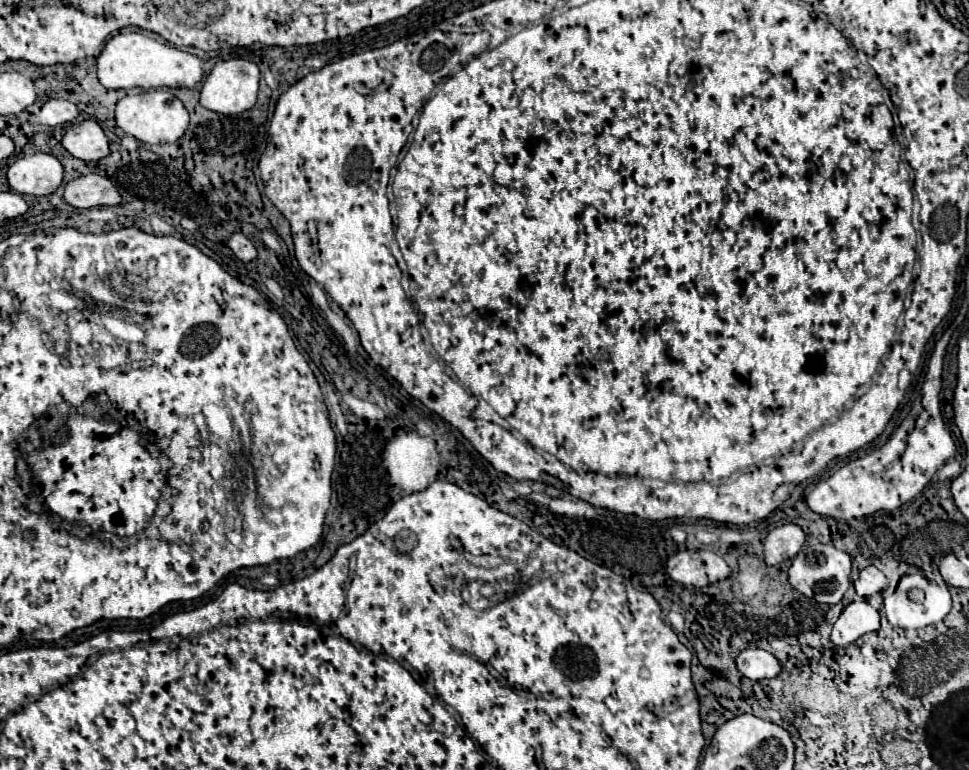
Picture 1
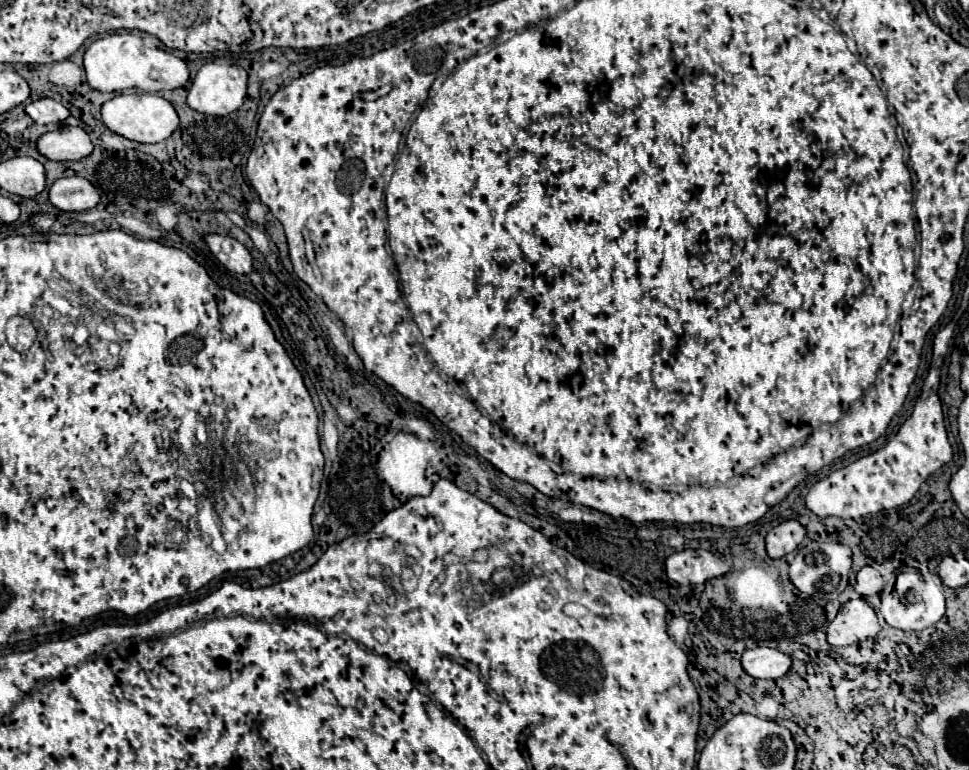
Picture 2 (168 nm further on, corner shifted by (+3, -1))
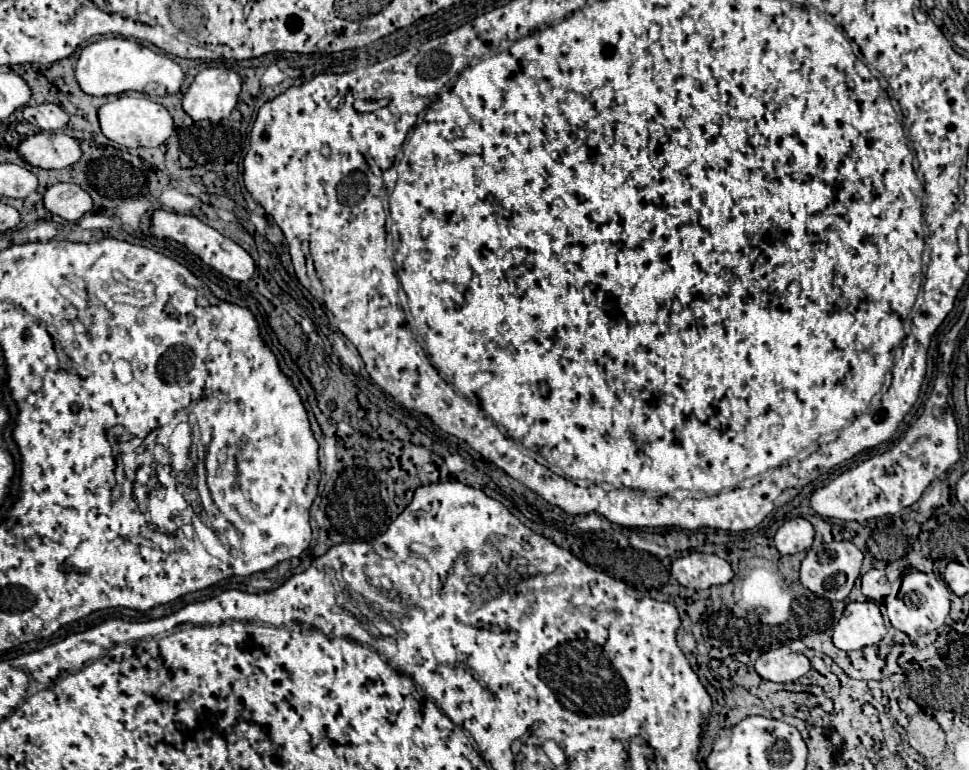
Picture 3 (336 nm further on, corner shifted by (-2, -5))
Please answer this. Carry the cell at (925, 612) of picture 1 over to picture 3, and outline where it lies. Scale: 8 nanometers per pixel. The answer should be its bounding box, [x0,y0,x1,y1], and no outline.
[886,570,950,636]

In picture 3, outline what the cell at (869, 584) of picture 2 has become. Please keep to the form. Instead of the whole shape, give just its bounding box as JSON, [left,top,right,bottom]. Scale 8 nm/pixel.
[862,570,890,600]

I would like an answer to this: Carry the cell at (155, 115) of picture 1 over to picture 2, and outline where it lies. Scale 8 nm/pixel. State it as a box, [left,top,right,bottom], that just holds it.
[101,94,179,144]

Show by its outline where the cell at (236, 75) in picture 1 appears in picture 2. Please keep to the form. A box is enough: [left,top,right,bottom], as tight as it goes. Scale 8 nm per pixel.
[187,62,247,116]

